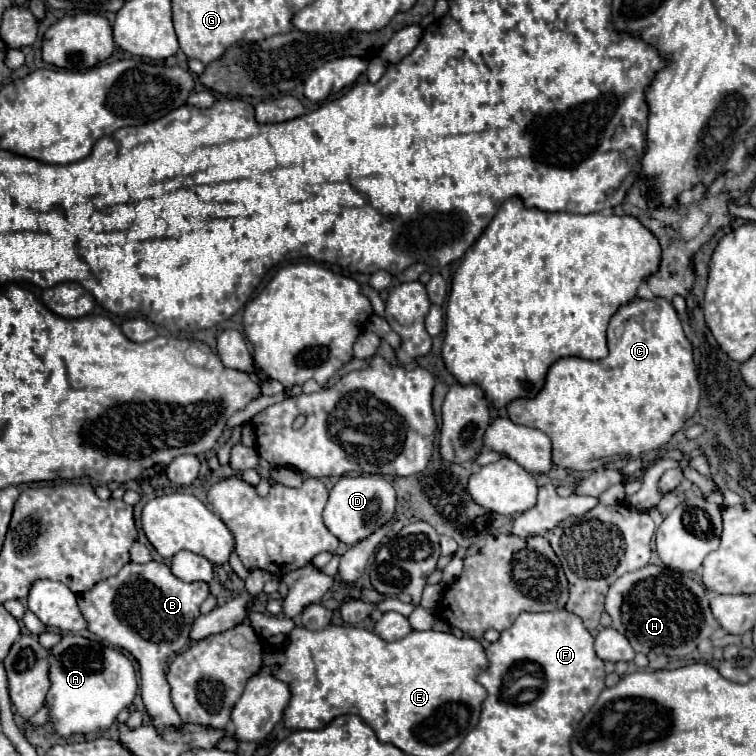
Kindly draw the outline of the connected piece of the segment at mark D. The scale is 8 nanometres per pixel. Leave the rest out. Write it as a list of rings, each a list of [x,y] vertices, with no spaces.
[[[380,474],[368,476],[342,476],[330,490],[328,504],[324,508],[326,528],[344,544],[356,544],[368,538],[374,530],[382,528],[394,518],[396,512],[396,492],[394,486]]]

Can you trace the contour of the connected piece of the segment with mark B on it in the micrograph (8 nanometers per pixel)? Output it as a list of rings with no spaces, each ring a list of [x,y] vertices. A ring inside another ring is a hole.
[[[128,562],[116,576],[110,576],[102,582],[98,582],[90,592],[78,596],[78,604],[80,610],[84,614],[84,618],[88,620],[88,630],[94,632],[98,638],[106,640],[112,646],[124,648],[126,652],[130,652],[138,664],[140,664],[140,694],[142,694],[142,702],[148,714],[148,724],[154,726],[158,732],[176,728],[182,730],[184,722],[178,716],[178,712],[172,706],[170,700],[170,684],[166,680],[166,664],[170,662],[170,658],[174,654],[180,654],[188,644],[190,644],[190,628],[194,624],[194,620],[200,616],[200,604],[208,598],[210,590],[206,582],[182,582],[180,578],[176,578],[170,568],[162,562],[148,562],[148,564],[134,564]]]

